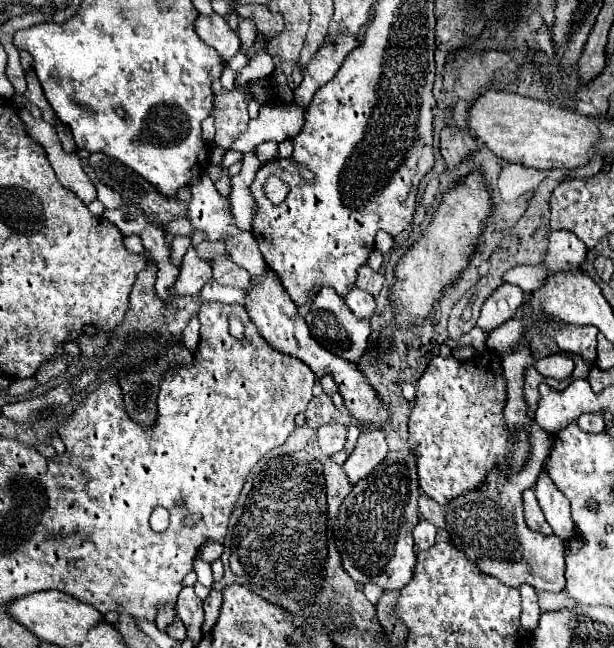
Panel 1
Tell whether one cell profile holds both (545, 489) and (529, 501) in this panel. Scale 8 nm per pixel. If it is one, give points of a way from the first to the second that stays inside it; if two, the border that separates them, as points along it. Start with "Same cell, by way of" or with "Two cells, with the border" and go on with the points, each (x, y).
Two cells, with the border (534, 488), (537, 500), (541, 505), (543, 514), (545, 515), (545, 518), (547, 519), (549, 526), (552, 528), (552, 536)

